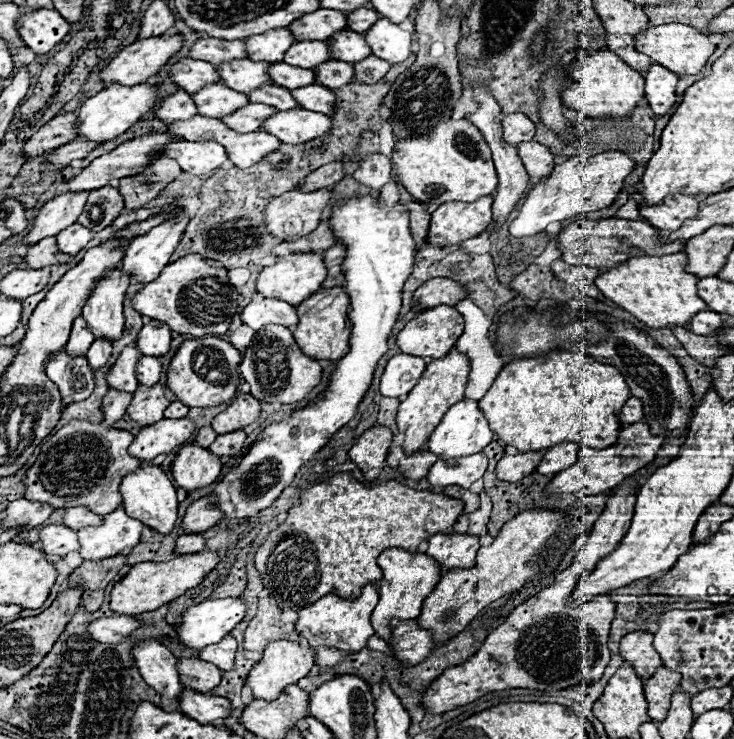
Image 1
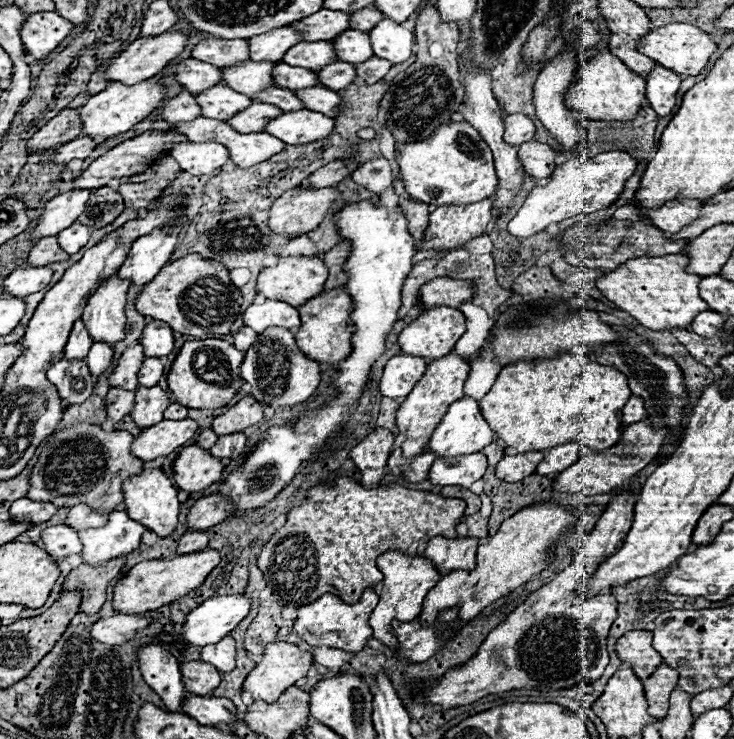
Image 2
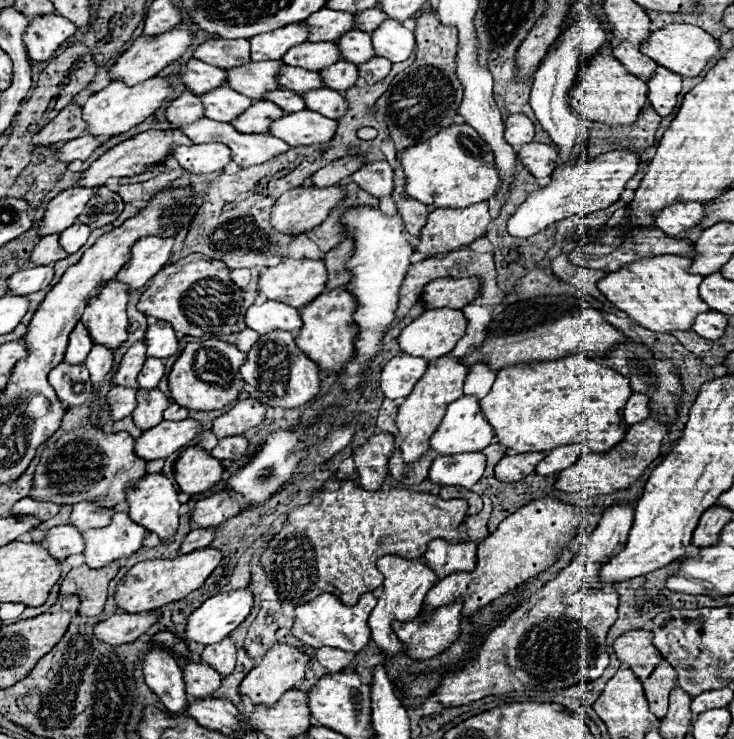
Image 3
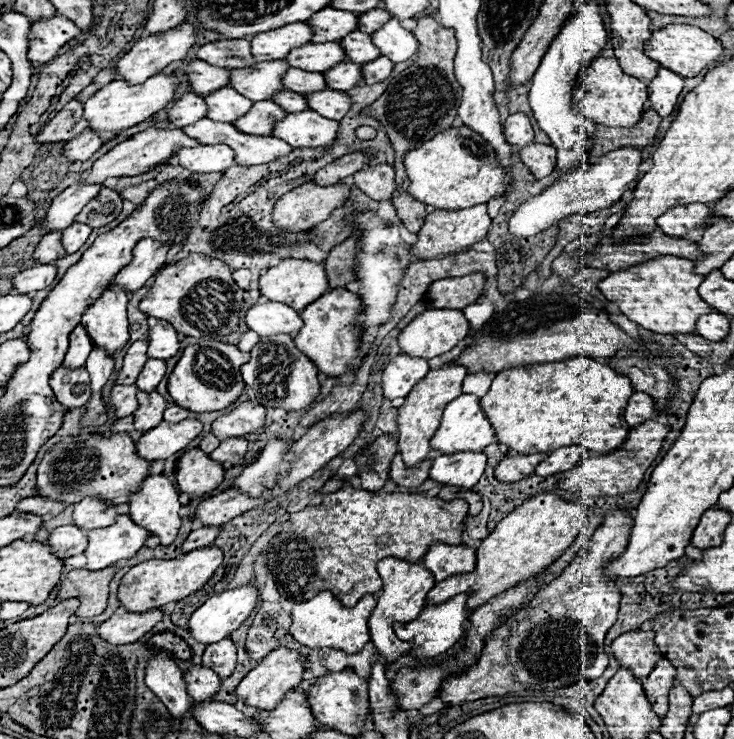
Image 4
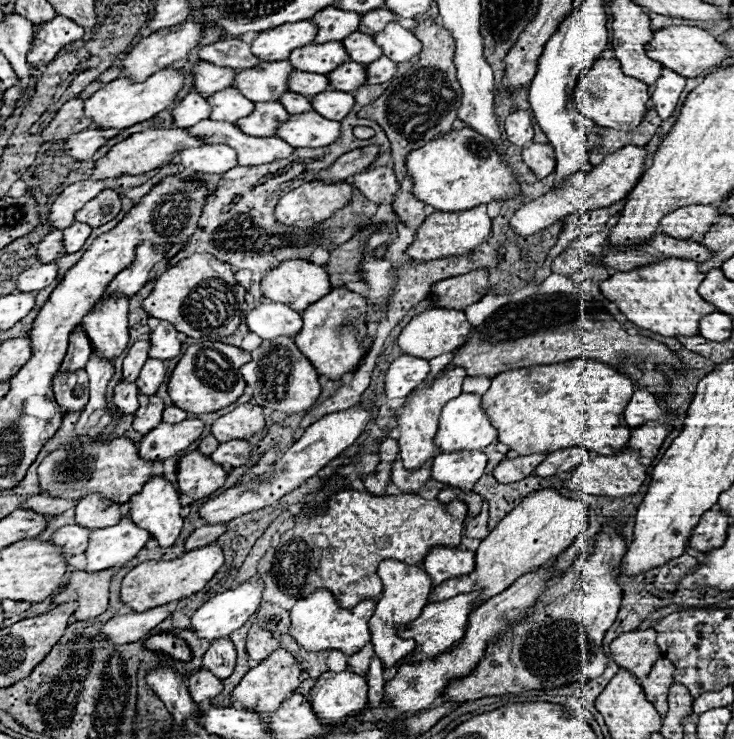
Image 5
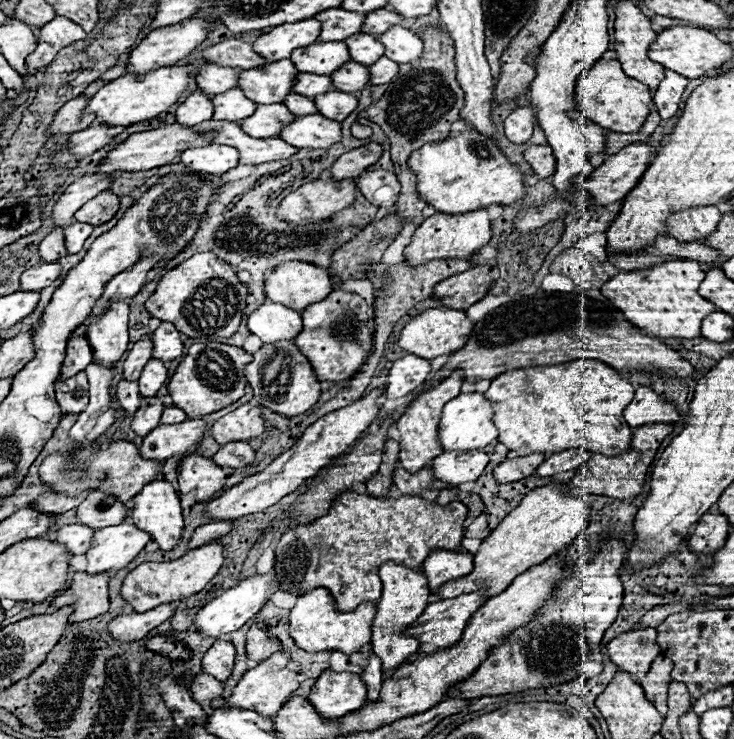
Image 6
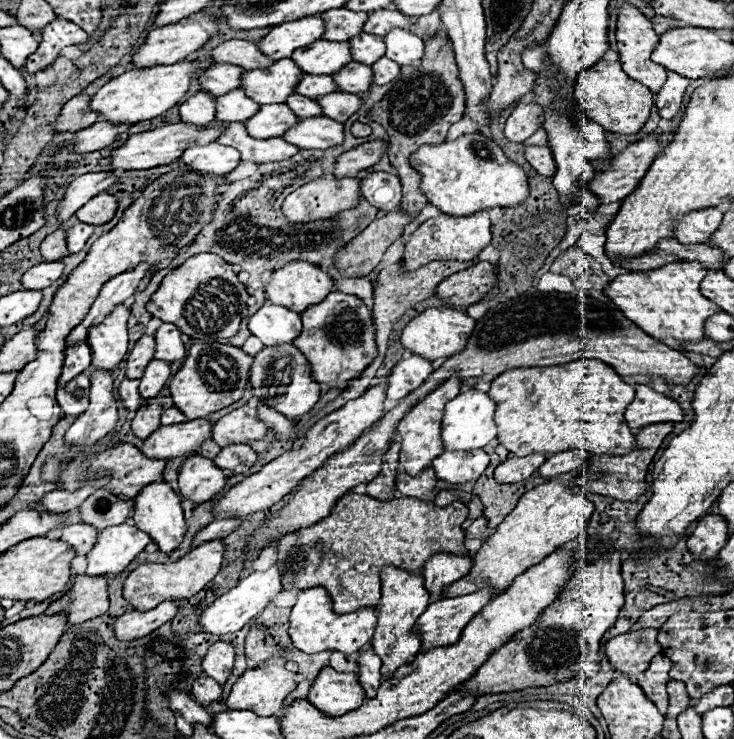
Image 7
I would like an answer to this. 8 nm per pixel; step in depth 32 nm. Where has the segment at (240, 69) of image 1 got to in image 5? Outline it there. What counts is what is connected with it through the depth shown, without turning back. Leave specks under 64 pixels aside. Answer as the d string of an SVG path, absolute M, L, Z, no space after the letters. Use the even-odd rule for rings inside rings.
M278 60L278 64L258 64L258 68L236 70L234 88L240 90L252 102L276 102L286 88L286 78L292 72L288 60Z

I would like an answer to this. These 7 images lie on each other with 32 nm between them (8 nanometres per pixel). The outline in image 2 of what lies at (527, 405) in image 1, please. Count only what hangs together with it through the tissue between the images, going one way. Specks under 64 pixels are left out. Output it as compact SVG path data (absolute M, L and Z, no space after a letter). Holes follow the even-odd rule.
M566 352L564 356L522 360L504 366L490 392L480 400L480 410L496 436L506 446L516 448L520 454L554 448L566 442L578 442L590 446L592 450L606 450L620 440L624 430L620 412L630 396L632 392L626 376L622 376L616 368L594 362L586 352Z

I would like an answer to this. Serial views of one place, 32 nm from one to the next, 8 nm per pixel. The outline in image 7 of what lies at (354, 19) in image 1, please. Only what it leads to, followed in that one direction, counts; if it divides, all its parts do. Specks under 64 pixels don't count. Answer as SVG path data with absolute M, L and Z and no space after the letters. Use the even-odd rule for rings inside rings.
M386 10L386 12L372 12L368 14L368 20L364 24L364 32L384 36L392 28L406 28L410 30L410 22L406 16L402 16L398 10Z

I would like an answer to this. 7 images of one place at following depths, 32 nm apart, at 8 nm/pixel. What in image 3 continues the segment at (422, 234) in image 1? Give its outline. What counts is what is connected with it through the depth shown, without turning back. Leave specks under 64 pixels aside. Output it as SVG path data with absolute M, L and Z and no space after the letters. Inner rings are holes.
M398 196L396 200L396 206L398 206L398 212L400 216L404 218L406 222L406 230L412 234L412 236L420 236L420 228L426 226L426 218L428 218L428 208L426 204L414 200L414 198L404 198L404 196Z

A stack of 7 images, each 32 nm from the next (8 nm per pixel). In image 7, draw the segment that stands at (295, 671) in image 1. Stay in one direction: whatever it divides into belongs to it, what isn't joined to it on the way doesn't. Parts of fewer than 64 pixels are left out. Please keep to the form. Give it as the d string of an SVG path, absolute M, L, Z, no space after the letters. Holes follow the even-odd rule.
M272 656L270 660L266 660L262 666L258 668L250 668L246 670L238 682L232 686L232 692L226 700L226 706L228 710L252 710L256 712L258 716L274 716L280 712L282 708L282 702L284 698L296 690L296 672L290 672L286 670L286 664L288 660L282 658L282 656Z

